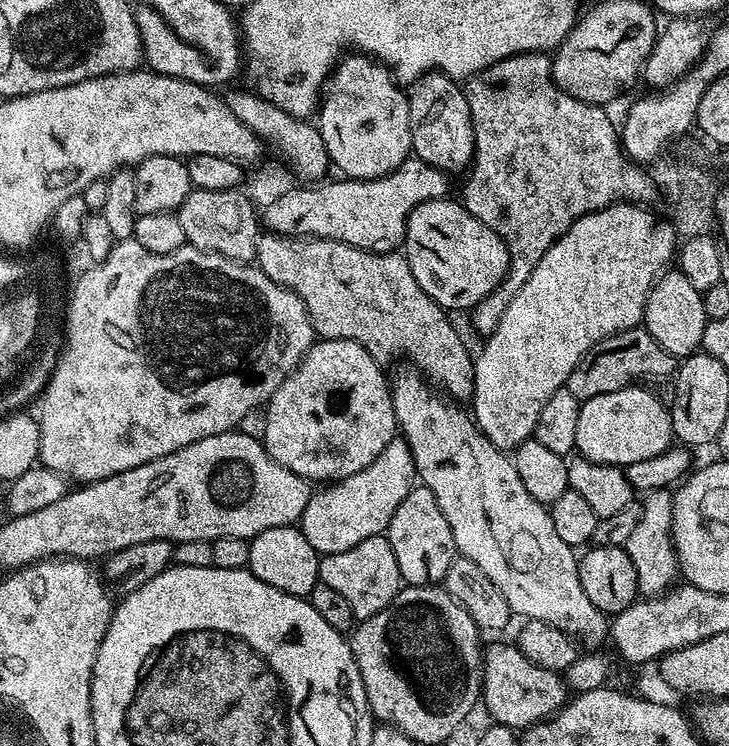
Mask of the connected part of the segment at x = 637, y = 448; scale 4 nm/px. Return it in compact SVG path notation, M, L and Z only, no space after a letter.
M629 386L622 390L610 390L610 394L598 394L598 398L583 401L578 410L575 451L590 462L627 466L630 462L654 458L654 454L662 454L667 448L671 448L673 443L672 413L669 405L663 404L651 387Z

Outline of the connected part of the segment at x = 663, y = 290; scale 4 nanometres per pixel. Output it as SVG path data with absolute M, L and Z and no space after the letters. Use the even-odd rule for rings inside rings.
M678 270L665 271L648 292L648 301L644 307L643 327L662 346L678 358L692 355L700 348L702 330L709 321L704 313L704 297L701 292L690 286L690 281Z

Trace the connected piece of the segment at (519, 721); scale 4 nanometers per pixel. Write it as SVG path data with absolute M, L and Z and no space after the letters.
M515 643L512 644L492 644L483 649L484 671L482 673L482 704L488 707L491 719L498 724L504 724L513 730L523 730L539 724L541 720L559 710L563 704L567 704L570 699L570 689L565 683L561 673L551 672L526 658Z

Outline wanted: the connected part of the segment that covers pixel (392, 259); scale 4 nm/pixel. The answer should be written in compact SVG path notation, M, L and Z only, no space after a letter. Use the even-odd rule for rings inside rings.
M265 231L257 235L256 238L256 258L255 263L264 271L266 278L270 278L278 286L298 294L298 298L306 306L306 314L312 323L313 333L321 340L357 340L369 354L375 358L381 366L388 366L391 360L396 360L399 356L405 356L407 363L411 367L423 372L425 377L437 389L443 390L453 401L468 402L472 398L472 366L474 363L473 353L468 353L468 348L464 345L464 340L460 337L460 332L448 321L449 313L434 303L430 294L418 286L418 278L414 278L414 270L410 270L407 259L396 252L369 252L367 248L355 248L349 244L343 244L337 240L318 240L315 238L301 238L298 236L280 236L276 232Z

